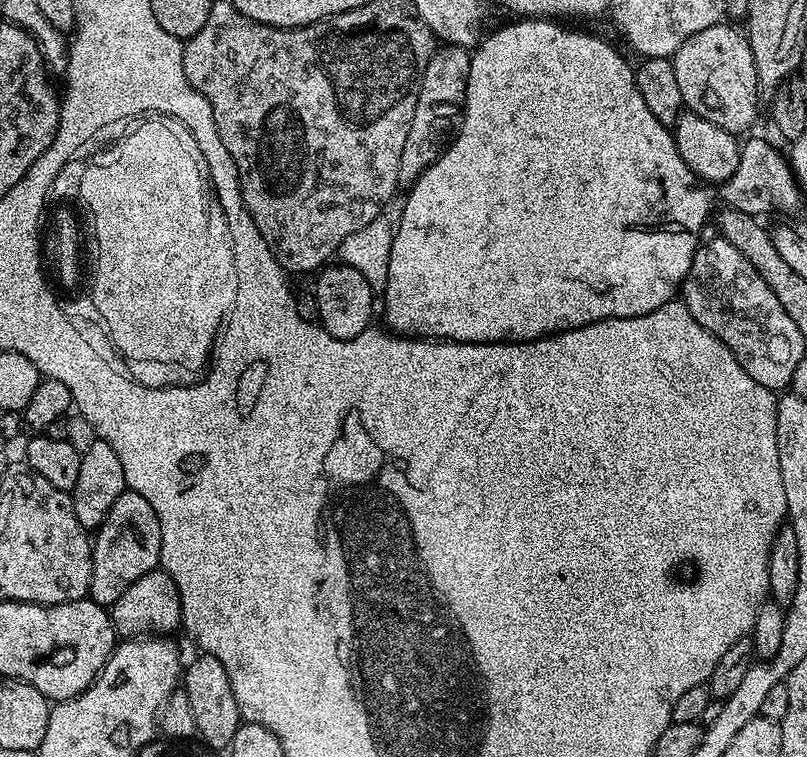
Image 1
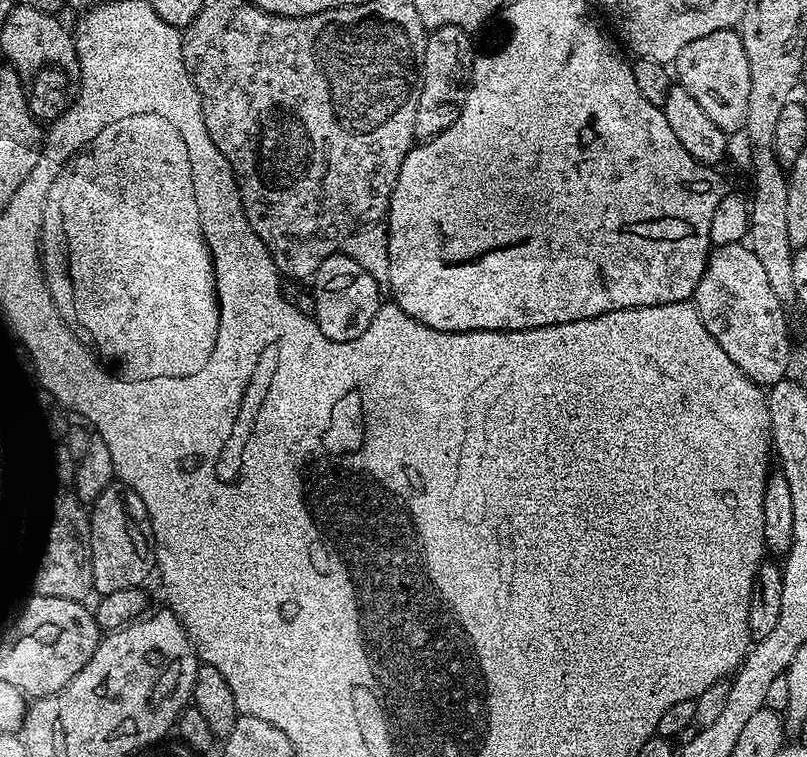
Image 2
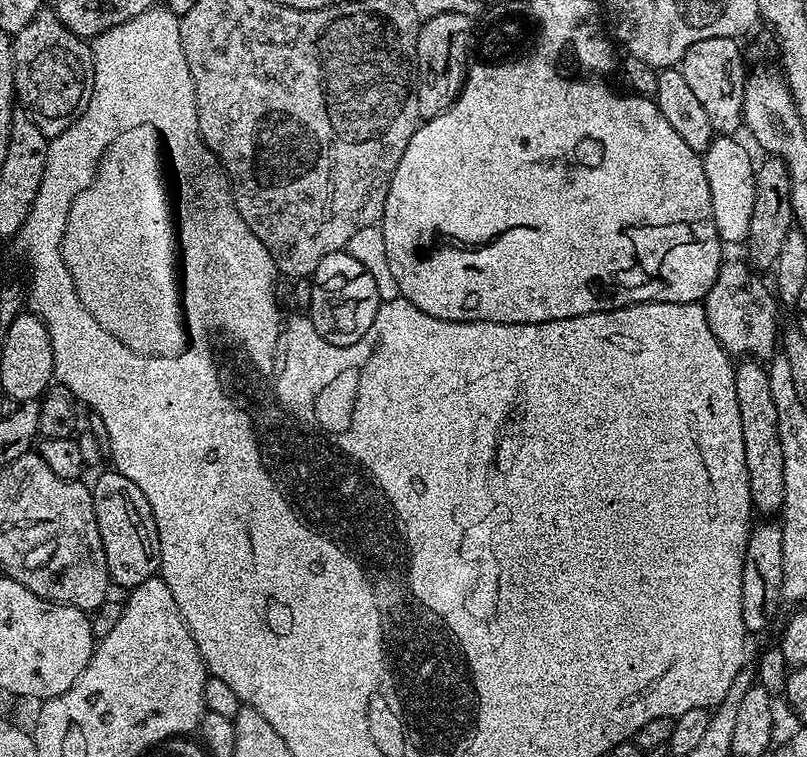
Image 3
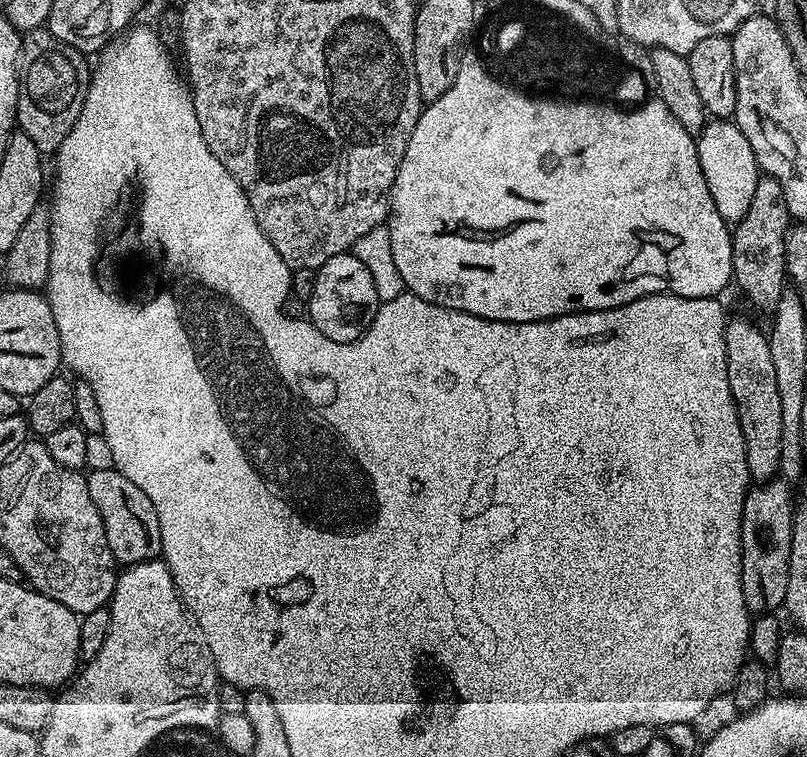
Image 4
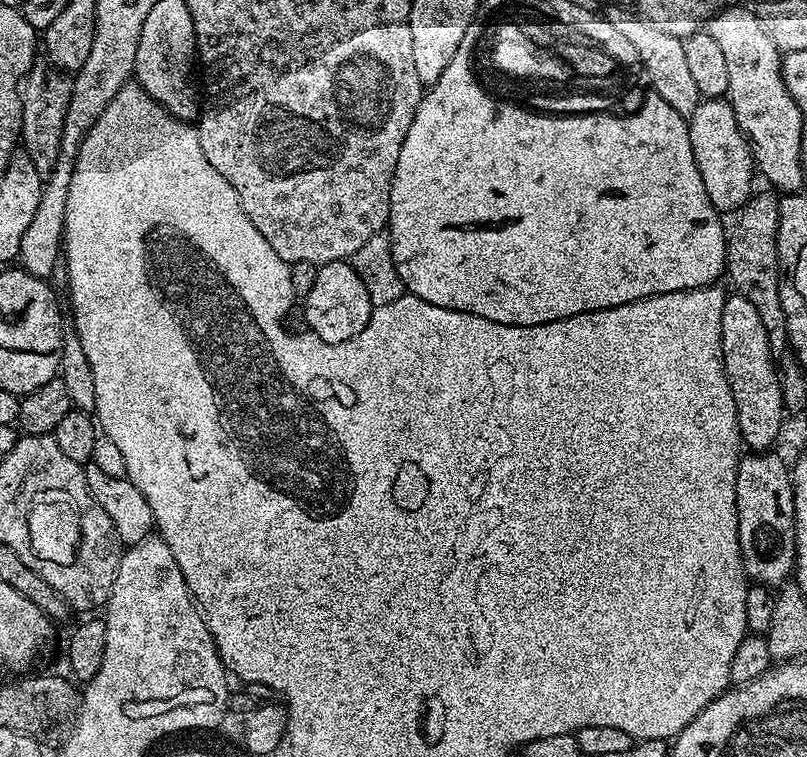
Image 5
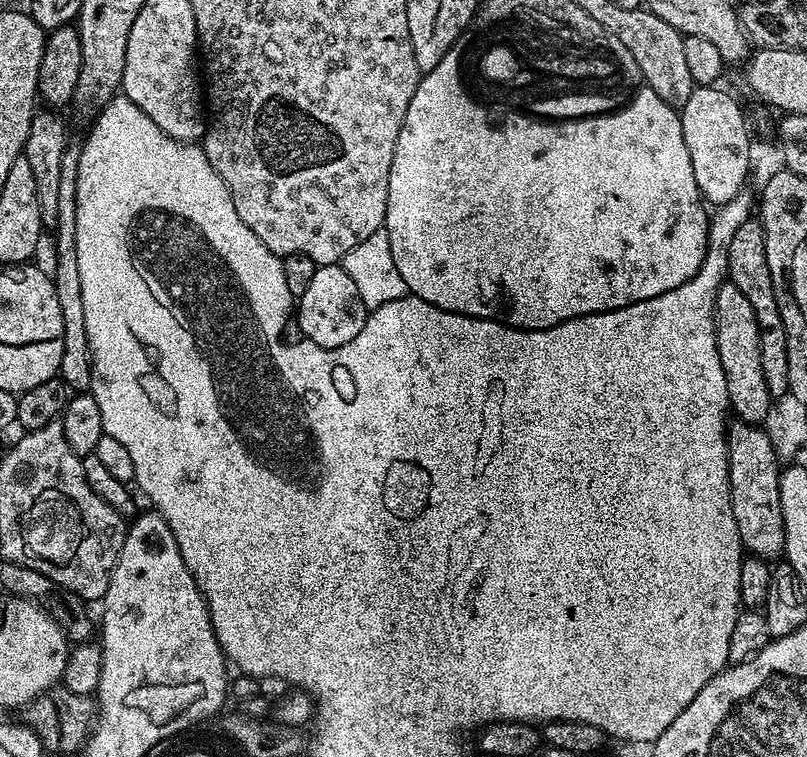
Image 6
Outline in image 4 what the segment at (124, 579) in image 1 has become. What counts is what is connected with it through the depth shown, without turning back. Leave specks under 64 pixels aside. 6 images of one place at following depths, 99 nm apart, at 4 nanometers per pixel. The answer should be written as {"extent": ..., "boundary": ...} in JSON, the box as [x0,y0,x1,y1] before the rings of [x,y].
{"extent":[86,467,162,566],"boundary":[[[107,467],[96,468],[92,473],[89,471],[86,479],[90,498],[94,498],[94,506],[98,506],[113,558],[120,566],[157,559],[161,555],[162,534],[158,530],[158,514],[150,498],[146,498],[146,494],[142,494],[142,490],[138,490],[138,486],[134,486],[134,482],[130,482],[130,478],[122,475],[116,467]]]}

